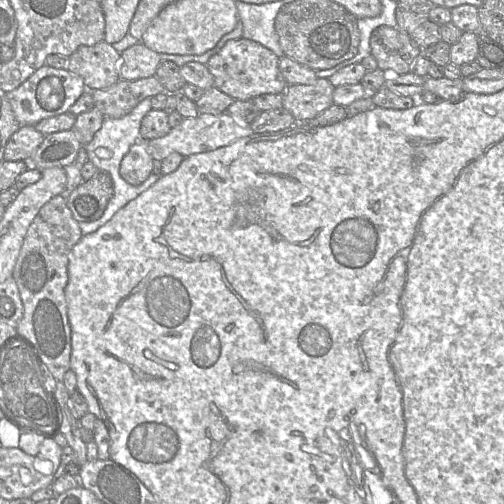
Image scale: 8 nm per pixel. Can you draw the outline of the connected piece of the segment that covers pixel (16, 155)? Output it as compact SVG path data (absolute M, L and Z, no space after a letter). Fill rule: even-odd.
M22 125L12 134L6 143L4 160L30 161L32 155L41 145L44 135L34 125Z

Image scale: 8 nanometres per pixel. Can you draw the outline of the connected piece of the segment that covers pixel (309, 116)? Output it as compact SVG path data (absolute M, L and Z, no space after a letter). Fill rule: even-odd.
M317 78L314 84L288 85L283 95L282 108L289 112L296 122L310 122L333 104L333 91L335 87L327 78Z

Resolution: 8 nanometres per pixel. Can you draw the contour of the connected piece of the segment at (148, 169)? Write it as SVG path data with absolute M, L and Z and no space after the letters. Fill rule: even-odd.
M146 141L133 144L120 164L120 175L130 185L143 183L153 171L154 159L149 153Z

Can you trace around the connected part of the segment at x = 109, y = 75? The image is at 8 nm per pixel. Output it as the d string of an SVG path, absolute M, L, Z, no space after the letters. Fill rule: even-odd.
M104 40L95 45L83 45L68 57L68 70L82 78L87 90L105 89L120 79L120 55L121 53L115 50L112 44Z

